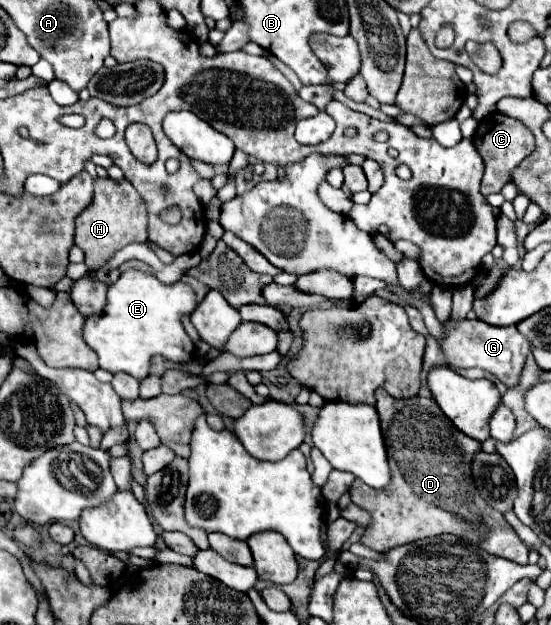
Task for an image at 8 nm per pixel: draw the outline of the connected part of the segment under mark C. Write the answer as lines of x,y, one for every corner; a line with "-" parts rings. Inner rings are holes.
490,113
480,121
478,131
474,135
474,145
484,161
482,195
490,195
490,193
498,193
510,181
512,169
520,165
520,161
534,151
534,135
524,123
502,113

